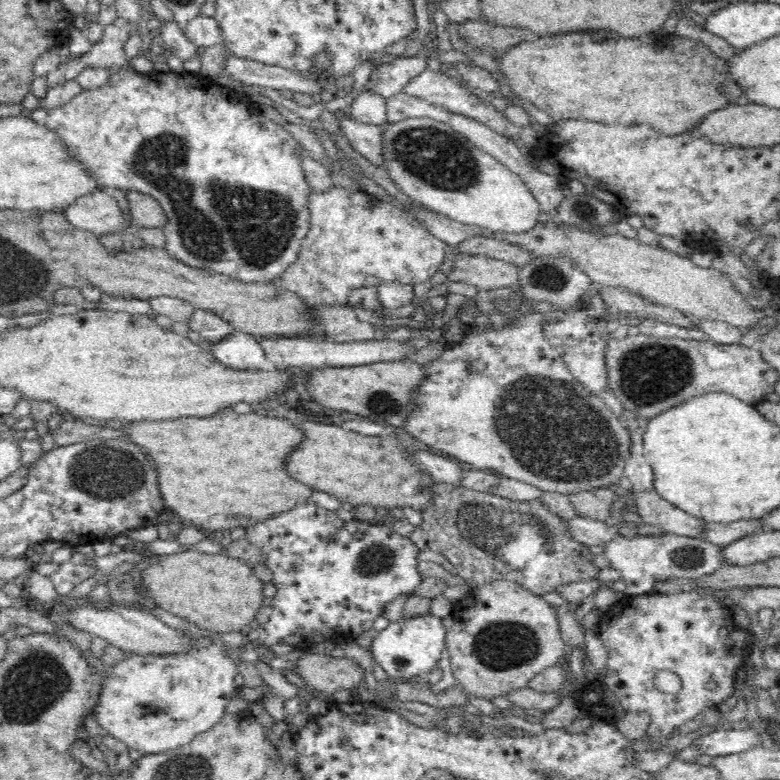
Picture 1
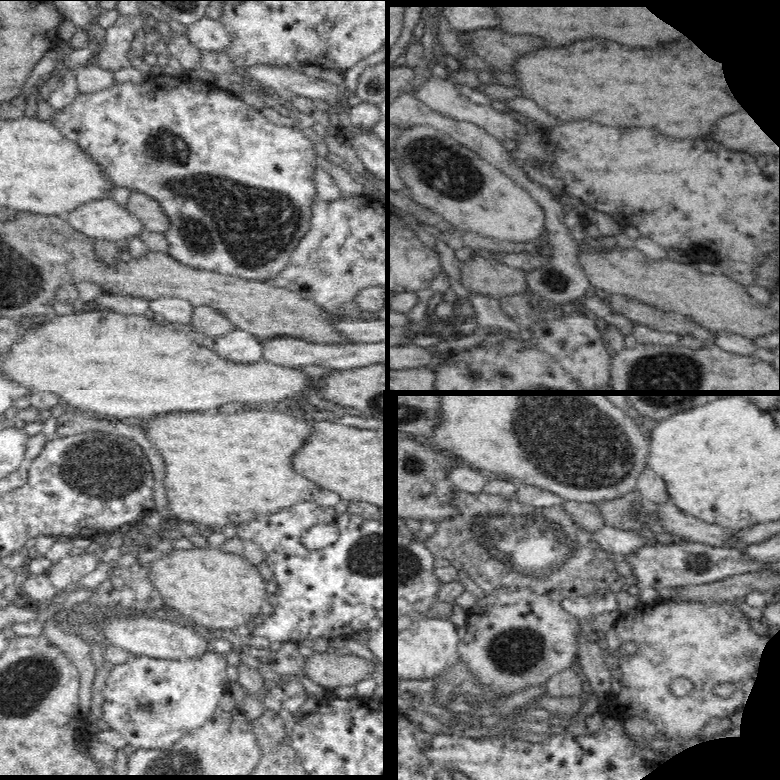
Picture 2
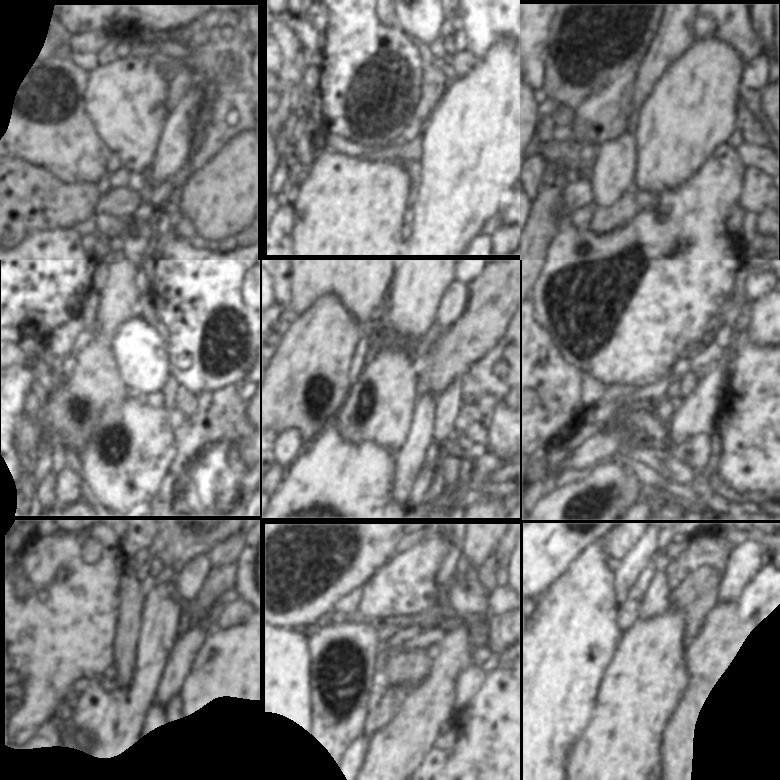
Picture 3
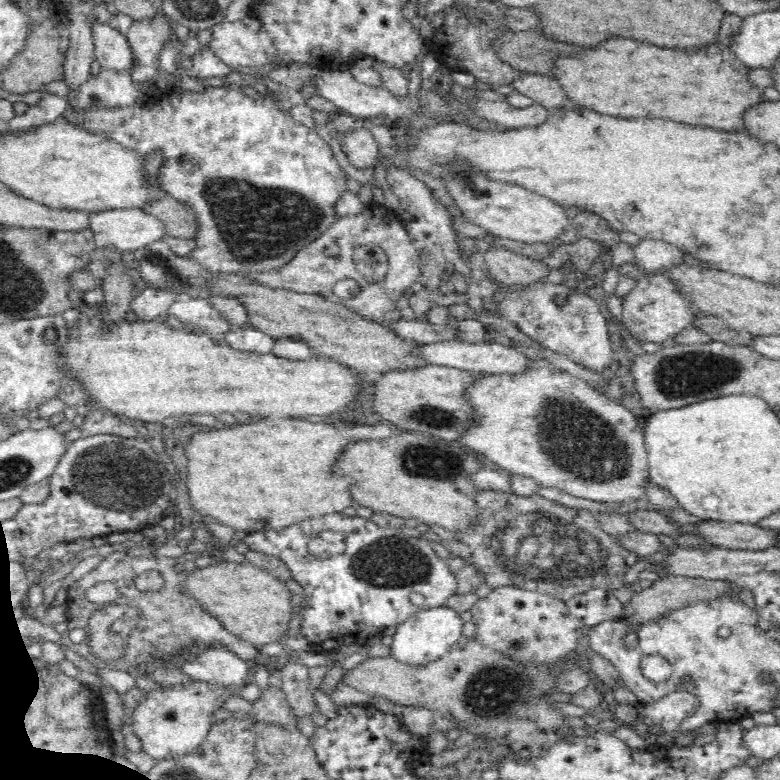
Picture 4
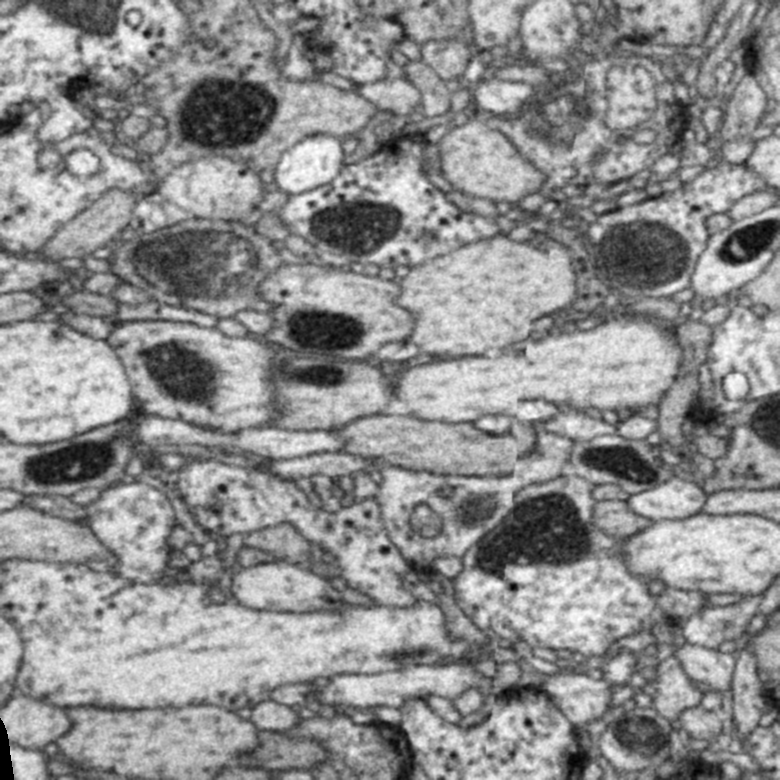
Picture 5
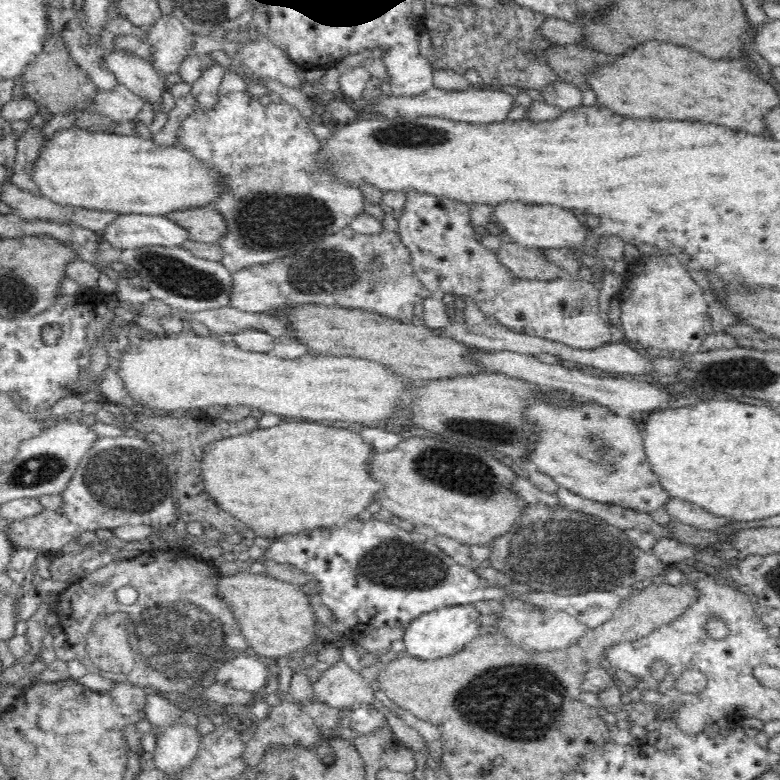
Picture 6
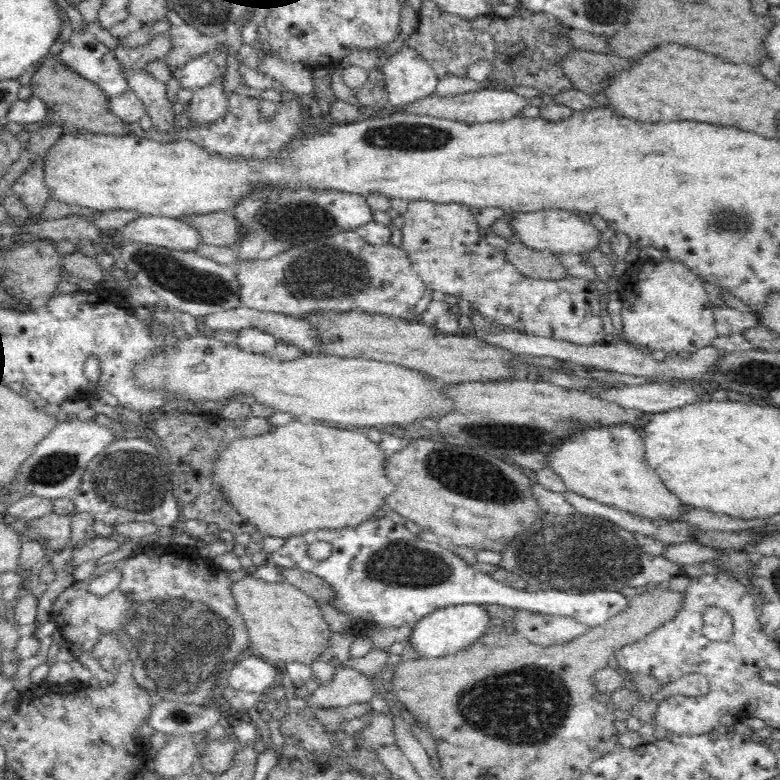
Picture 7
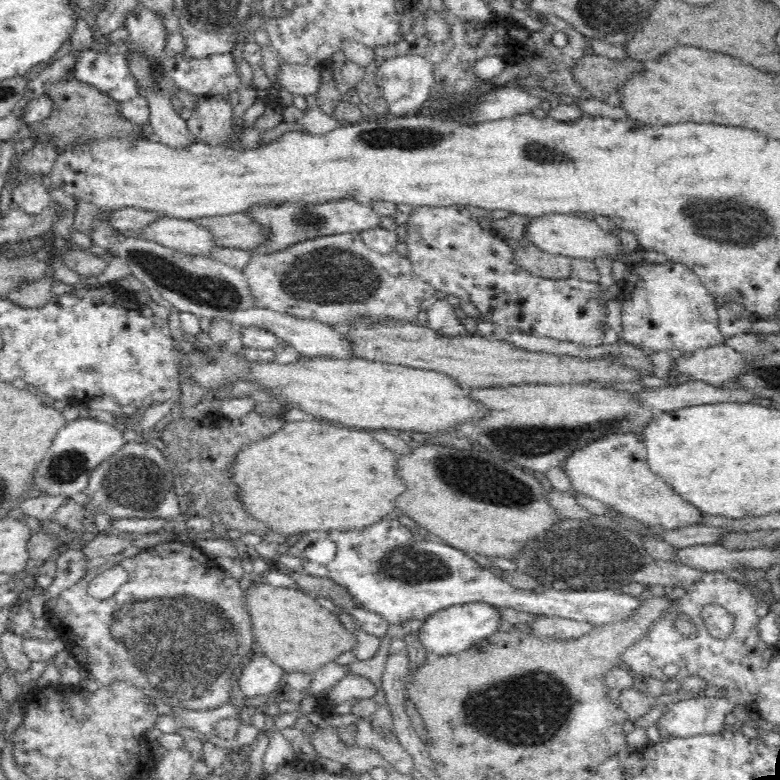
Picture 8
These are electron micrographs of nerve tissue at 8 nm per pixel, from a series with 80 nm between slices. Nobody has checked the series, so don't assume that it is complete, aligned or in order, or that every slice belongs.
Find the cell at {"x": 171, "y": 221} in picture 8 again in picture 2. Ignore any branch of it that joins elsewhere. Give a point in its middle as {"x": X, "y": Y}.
{"x": 106, "y": 219}

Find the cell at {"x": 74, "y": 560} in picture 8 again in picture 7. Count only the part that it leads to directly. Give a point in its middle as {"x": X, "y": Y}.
{"x": 65, "y": 572}

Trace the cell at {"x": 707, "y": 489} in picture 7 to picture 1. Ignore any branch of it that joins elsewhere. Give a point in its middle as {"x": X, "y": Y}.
{"x": 714, "y": 457}

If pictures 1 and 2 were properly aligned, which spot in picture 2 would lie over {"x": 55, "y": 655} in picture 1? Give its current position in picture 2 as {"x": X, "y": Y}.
{"x": 48, "y": 649}

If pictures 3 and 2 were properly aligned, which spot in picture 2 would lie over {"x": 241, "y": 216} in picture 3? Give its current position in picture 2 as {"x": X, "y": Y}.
{"x": 245, "y": 569}

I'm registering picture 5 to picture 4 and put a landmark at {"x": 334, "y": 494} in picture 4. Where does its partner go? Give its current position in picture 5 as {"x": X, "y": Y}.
{"x": 428, "y": 287}

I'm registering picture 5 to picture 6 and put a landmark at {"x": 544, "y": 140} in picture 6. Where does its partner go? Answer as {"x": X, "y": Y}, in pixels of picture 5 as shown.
{"x": 275, "y": 669}

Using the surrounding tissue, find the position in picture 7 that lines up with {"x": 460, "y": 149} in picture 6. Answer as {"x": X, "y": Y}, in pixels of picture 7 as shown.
{"x": 460, "y": 149}

